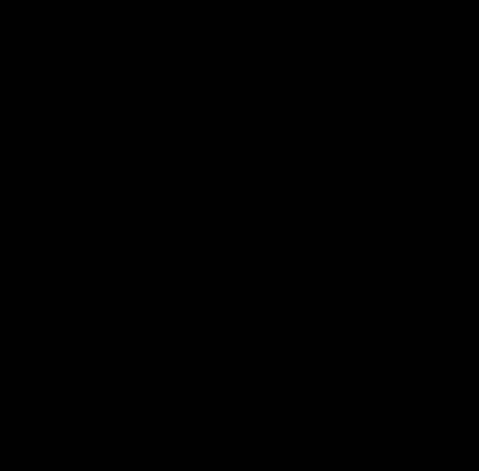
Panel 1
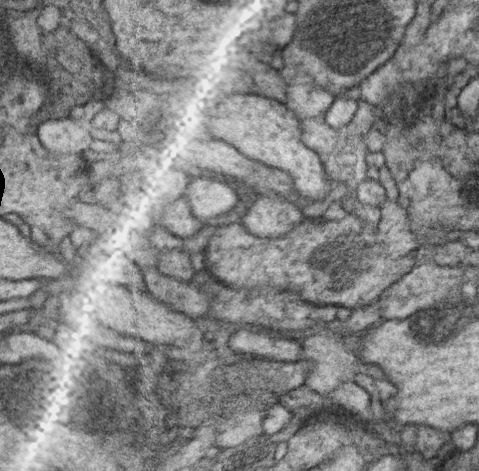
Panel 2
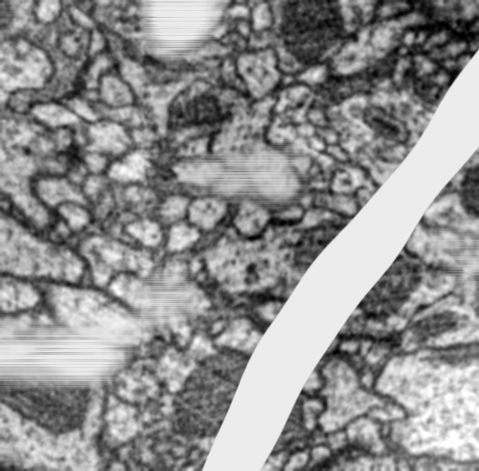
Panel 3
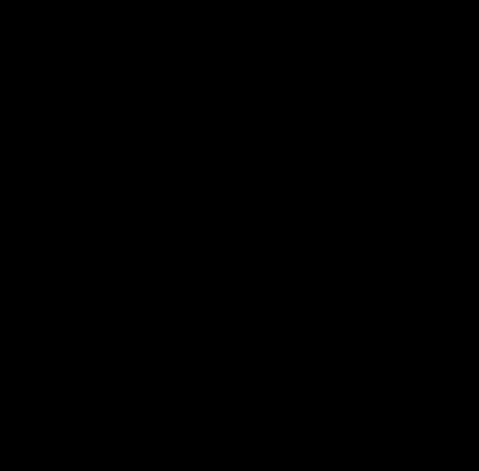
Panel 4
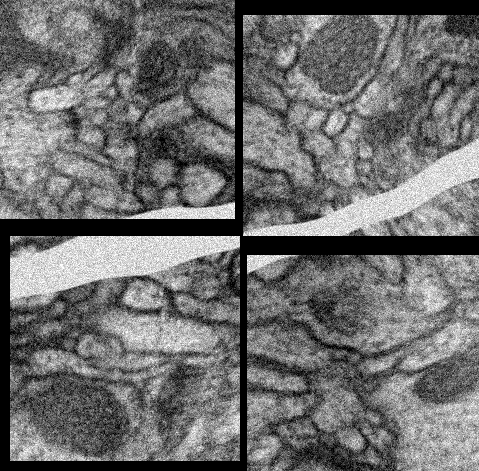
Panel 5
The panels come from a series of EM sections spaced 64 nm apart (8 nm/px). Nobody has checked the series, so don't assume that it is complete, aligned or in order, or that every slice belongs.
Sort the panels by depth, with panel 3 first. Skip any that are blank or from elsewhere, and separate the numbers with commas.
3, 2, 5

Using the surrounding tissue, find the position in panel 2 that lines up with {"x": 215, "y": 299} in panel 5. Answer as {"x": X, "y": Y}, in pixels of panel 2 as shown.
{"x": 187, "y": 283}

